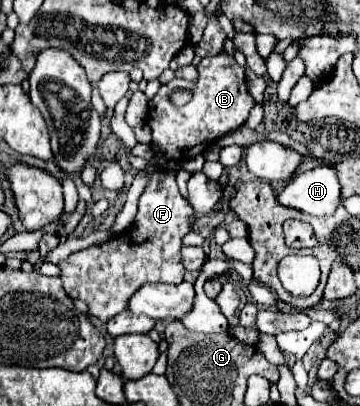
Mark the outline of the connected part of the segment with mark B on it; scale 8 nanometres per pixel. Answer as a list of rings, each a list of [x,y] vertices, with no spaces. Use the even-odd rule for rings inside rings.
[[[220,53],[214,57],[204,57],[198,65],[198,83],[188,83],[184,79],[174,79],[168,85],[162,85],[158,95],[148,101],[150,113],[158,109],[158,119],[148,119],[152,129],[152,143],[164,151],[168,159],[186,161],[200,155],[208,145],[220,139],[224,133],[230,133],[246,123],[250,109],[254,107],[254,97],[246,87],[244,67],[240,67],[232,55]],[[172,89],[190,89],[192,99],[176,107],[170,103]]]

